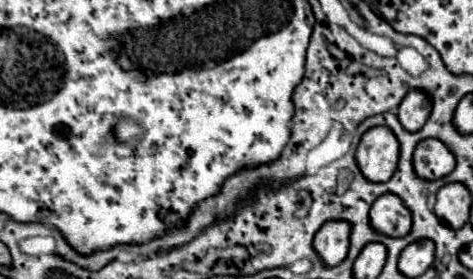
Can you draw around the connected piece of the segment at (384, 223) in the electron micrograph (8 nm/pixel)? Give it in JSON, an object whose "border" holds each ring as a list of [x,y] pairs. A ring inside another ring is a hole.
{"border":[[[392,193],[378,197],[368,217],[370,217],[370,227],[386,237],[406,237],[410,233],[412,215],[404,207],[404,203]]]}

